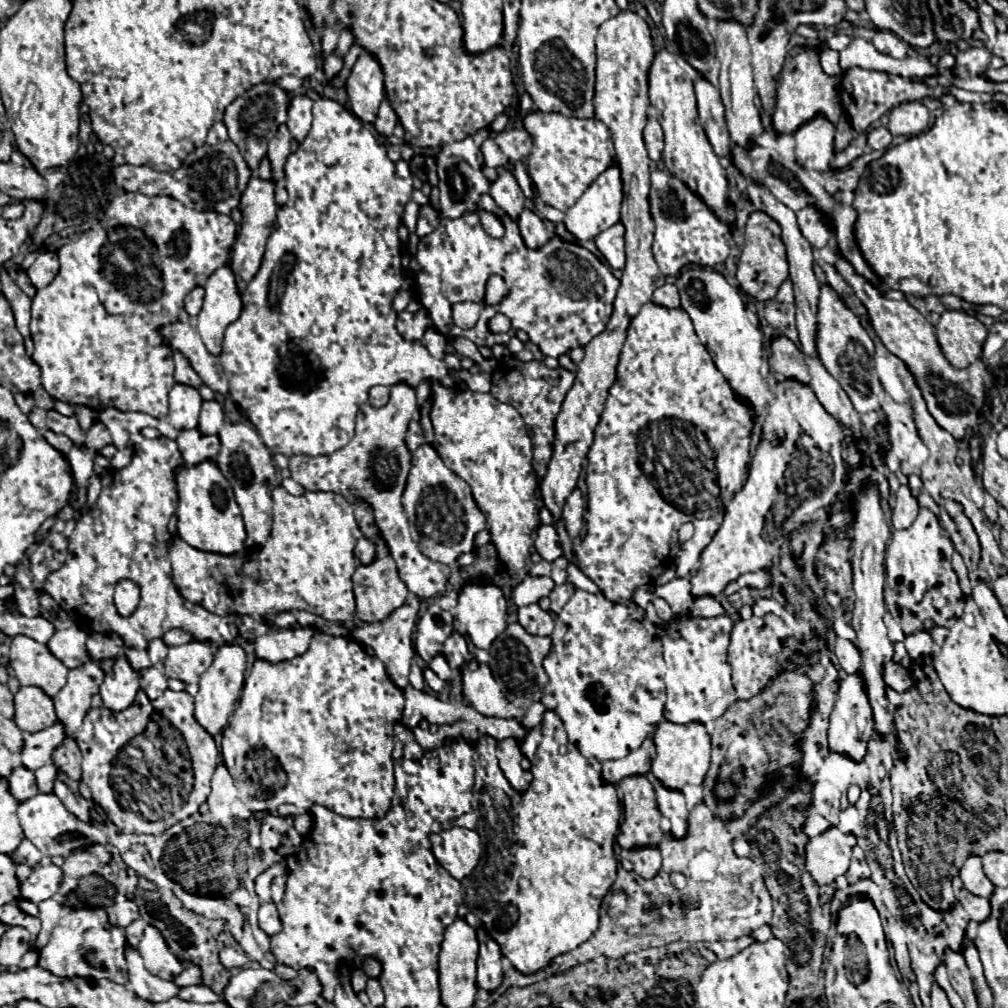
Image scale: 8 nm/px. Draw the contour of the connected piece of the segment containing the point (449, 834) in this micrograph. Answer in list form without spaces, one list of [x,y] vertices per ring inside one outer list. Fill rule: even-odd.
[[[452,826],[431,834],[431,850],[455,880],[463,880],[481,860],[485,844],[478,831]]]

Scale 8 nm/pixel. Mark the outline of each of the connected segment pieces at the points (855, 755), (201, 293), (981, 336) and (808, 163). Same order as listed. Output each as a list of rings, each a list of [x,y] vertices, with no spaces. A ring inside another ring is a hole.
[[[859,674],[843,676],[841,684],[839,684],[839,692],[835,696],[833,712],[829,716],[829,730],[827,730],[829,750],[843,754],[847,758],[853,758],[853,760],[861,760],[865,756],[869,738],[873,738],[875,734],[877,732],[875,732],[875,724],[873,724],[873,712],[869,706],[869,698],[865,694],[865,684],[861,682]]]
[[[201,286],[191,288],[191,292],[187,292],[187,296],[185,296],[185,312],[191,316],[197,314],[203,306],[203,298],[205,298],[205,290]]]
[[[947,310],[937,322],[937,340],[945,358],[955,368],[967,368],[981,356],[989,330],[965,312]]]
[[[815,116],[801,128],[797,128],[793,136],[797,142],[795,154],[799,164],[803,164],[807,170],[825,172],[835,156],[835,146],[833,146],[835,130],[837,124],[823,116]]]

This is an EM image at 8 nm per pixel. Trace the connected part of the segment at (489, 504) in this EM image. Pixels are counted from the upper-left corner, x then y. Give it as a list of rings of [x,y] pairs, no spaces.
[[[459,392],[450,401],[450,405],[444,404],[435,395],[433,408],[431,408],[431,422],[435,428],[435,450],[439,456],[451,466],[451,470],[463,478],[465,482],[471,484],[475,502],[479,508],[485,512],[489,520],[489,534],[491,534],[491,544],[497,548],[497,554],[501,562],[509,570],[519,570],[525,566],[525,556],[529,552],[529,542],[531,542],[531,532],[537,526],[535,515],[539,512],[539,501],[534,497],[538,488],[538,479],[533,474],[533,444],[529,434],[525,434],[525,424],[519,412],[511,408],[509,404],[499,402],[491,394],[479,394],[479,392]]]

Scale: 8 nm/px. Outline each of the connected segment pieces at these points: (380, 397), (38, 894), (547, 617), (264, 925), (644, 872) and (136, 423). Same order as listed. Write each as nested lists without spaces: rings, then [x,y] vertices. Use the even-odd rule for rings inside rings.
[[[375,386],[369,390],[369,396],[371,396],[371,406],[375,408],[381,408],[389,402],[389,396],[391,396],[391,388],[389,386]]]
[[[45,864],[45,866],[37,866],[31,870],[29,878],[21,882],[19,886],[19,894],[21,898],[37,904],[45,898],[53,898],[59,894],[59,886],[61,886],[61,870],[53,864]]]
[[[531,604],[525,608],[519,608],[517,612],[519,616],[519,624],[529,632],[529,634],[537,634],[537,636],[549,636],[553,632],[555,620],[549,612],[541,610],[539,604]]]
[[[271,902],[261,904],[259,914],[257,914],[257,924],[267,936],[275,936],[281,932],[281,920],[279,920],[275,904],[271,904]]]
[[[635,848],[625,852],[625,858],[633,864],[633,874],[639,878],[653,878],[661,868],[661,854],[657,848]]]
[[[107,408],[101,414],[101,424],[109,430],[115,444],[127,444],[129,436],[141,432],[143,428],[155,428],[157,420],[145,412],[121,412],[117,408]]]

